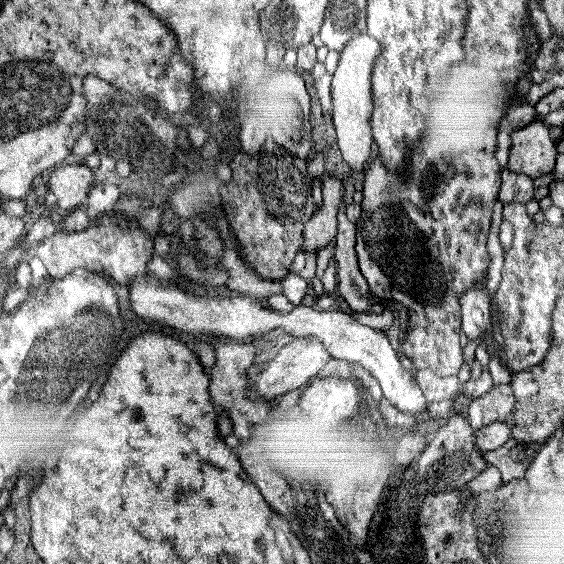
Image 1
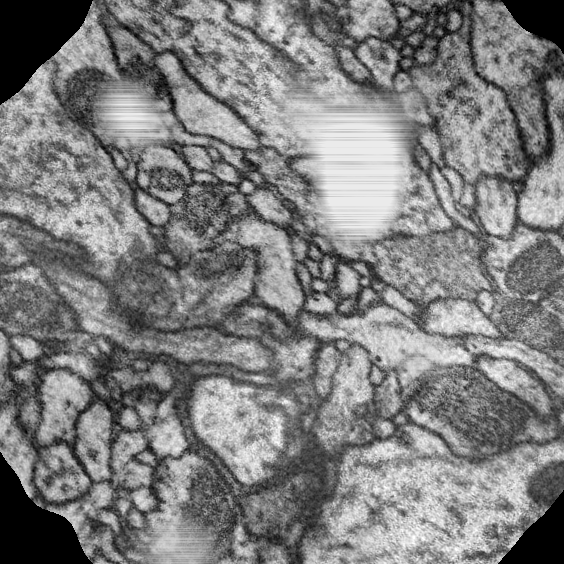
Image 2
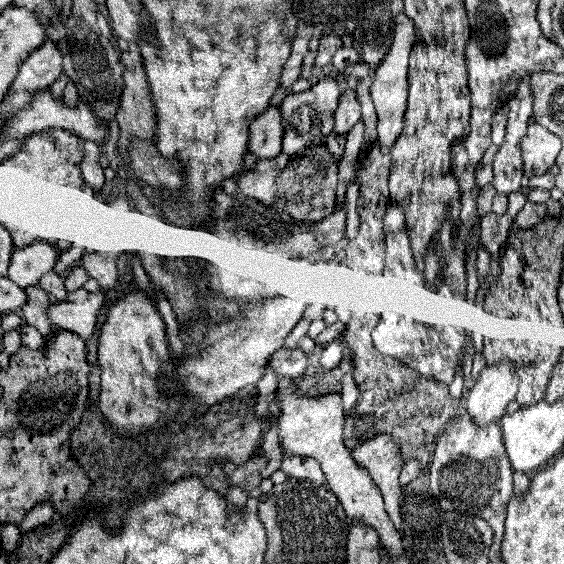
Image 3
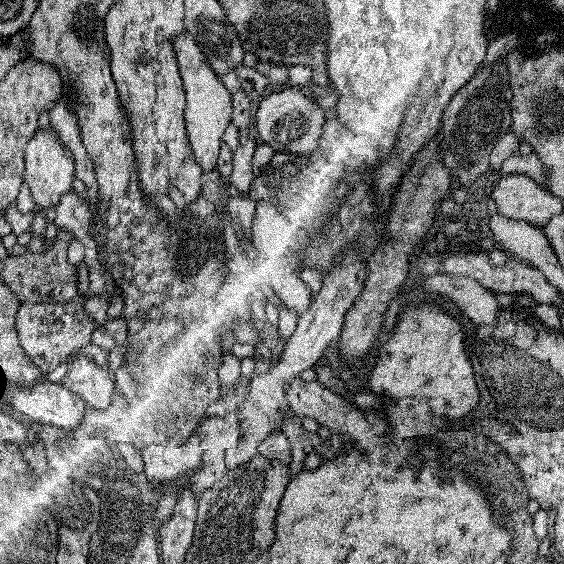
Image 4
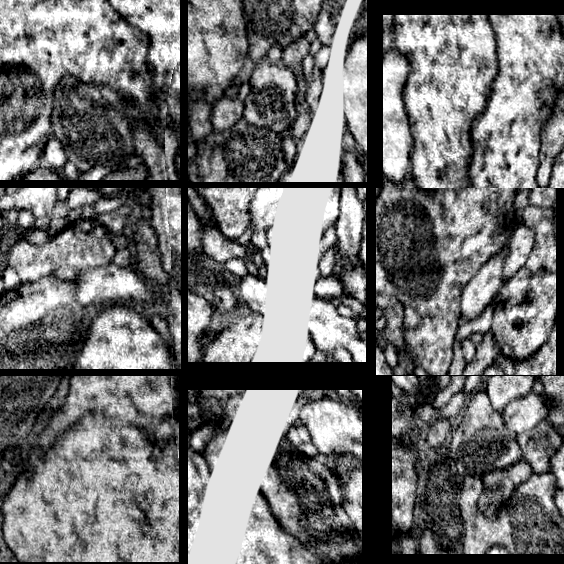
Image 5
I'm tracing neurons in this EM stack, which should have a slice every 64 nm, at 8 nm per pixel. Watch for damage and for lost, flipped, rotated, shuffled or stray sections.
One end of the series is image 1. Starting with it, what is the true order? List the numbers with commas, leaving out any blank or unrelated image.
1, 5, 4, 2, 3

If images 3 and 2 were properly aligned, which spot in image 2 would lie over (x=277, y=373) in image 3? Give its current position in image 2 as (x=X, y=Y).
(x=327, y=322)

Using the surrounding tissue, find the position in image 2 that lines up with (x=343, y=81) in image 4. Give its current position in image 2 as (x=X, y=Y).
(x=108, y=172)

